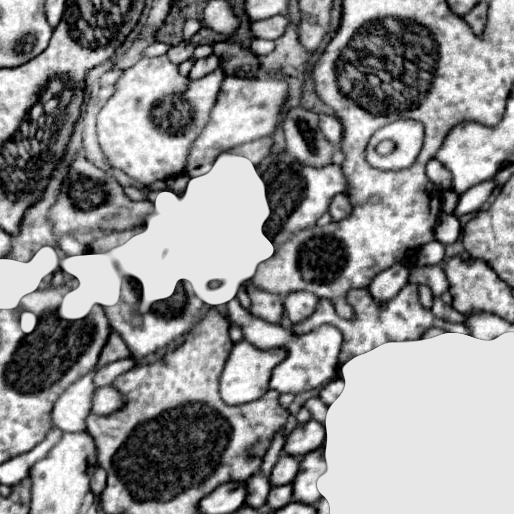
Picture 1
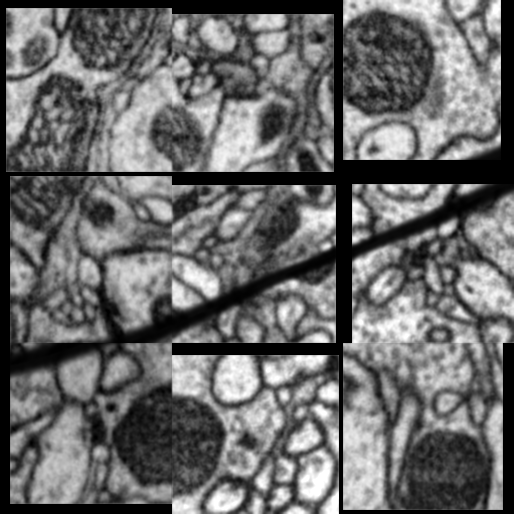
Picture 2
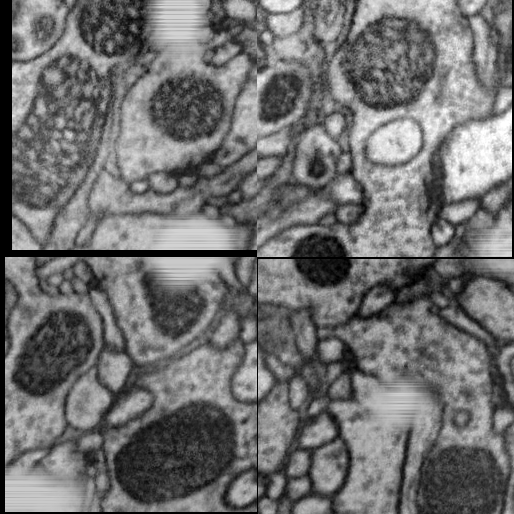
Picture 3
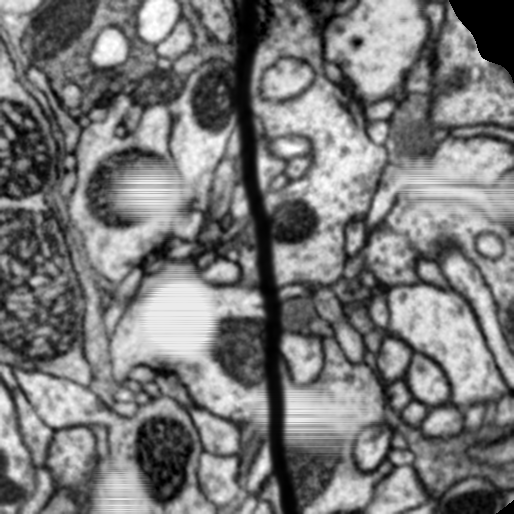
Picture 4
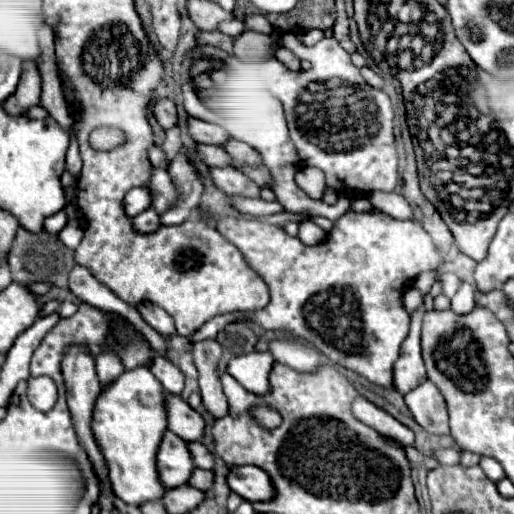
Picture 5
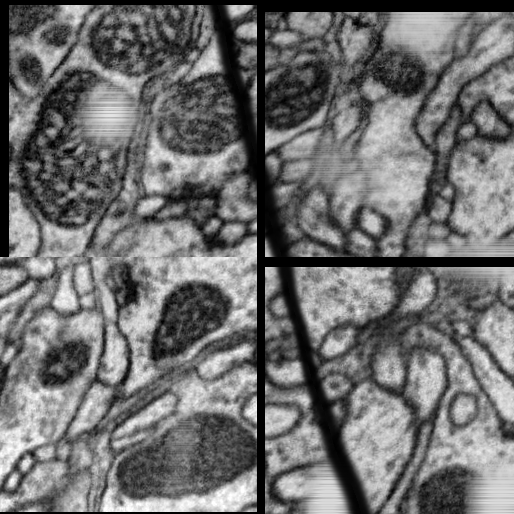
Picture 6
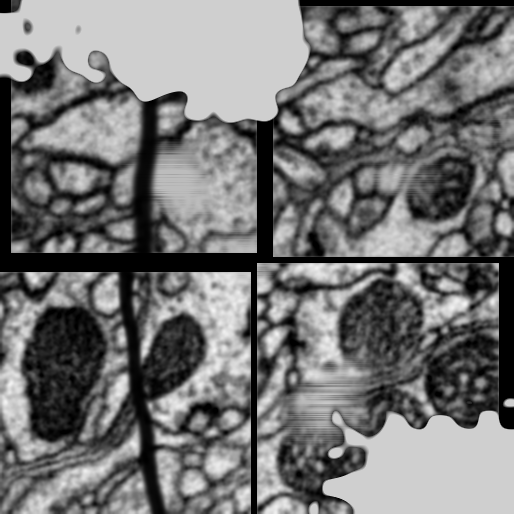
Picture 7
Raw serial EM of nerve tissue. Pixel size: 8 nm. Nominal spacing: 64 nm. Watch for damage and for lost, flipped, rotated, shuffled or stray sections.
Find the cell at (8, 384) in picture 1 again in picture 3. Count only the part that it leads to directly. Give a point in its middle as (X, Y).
(53, 340)

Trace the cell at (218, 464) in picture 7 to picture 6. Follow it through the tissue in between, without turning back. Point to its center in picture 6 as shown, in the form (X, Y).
(84, 284)

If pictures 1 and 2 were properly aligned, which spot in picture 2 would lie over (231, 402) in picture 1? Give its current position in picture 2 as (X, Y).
(222, 400)

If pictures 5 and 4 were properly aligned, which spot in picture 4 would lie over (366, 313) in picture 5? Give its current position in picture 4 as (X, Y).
(220, 365)

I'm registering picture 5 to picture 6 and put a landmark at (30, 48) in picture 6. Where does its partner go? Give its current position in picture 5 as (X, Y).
(500, 46)

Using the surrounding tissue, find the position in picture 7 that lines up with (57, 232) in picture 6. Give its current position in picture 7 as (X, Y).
(276, 480)

